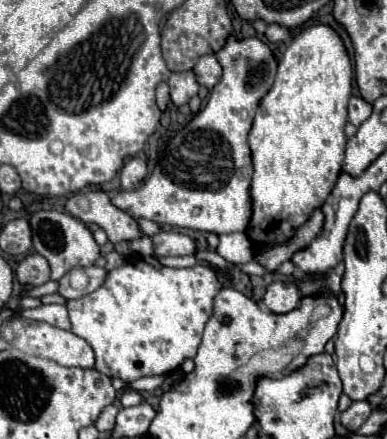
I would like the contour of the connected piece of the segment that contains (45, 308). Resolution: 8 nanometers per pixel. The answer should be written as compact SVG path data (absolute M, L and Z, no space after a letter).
M40 305L40 307L36 307L36 309L20 311L20 315L26 317L26 319L34 319L34 321L50 323L50 325L60 327L60 329L70 329L70 321L68 321L66 305Z

